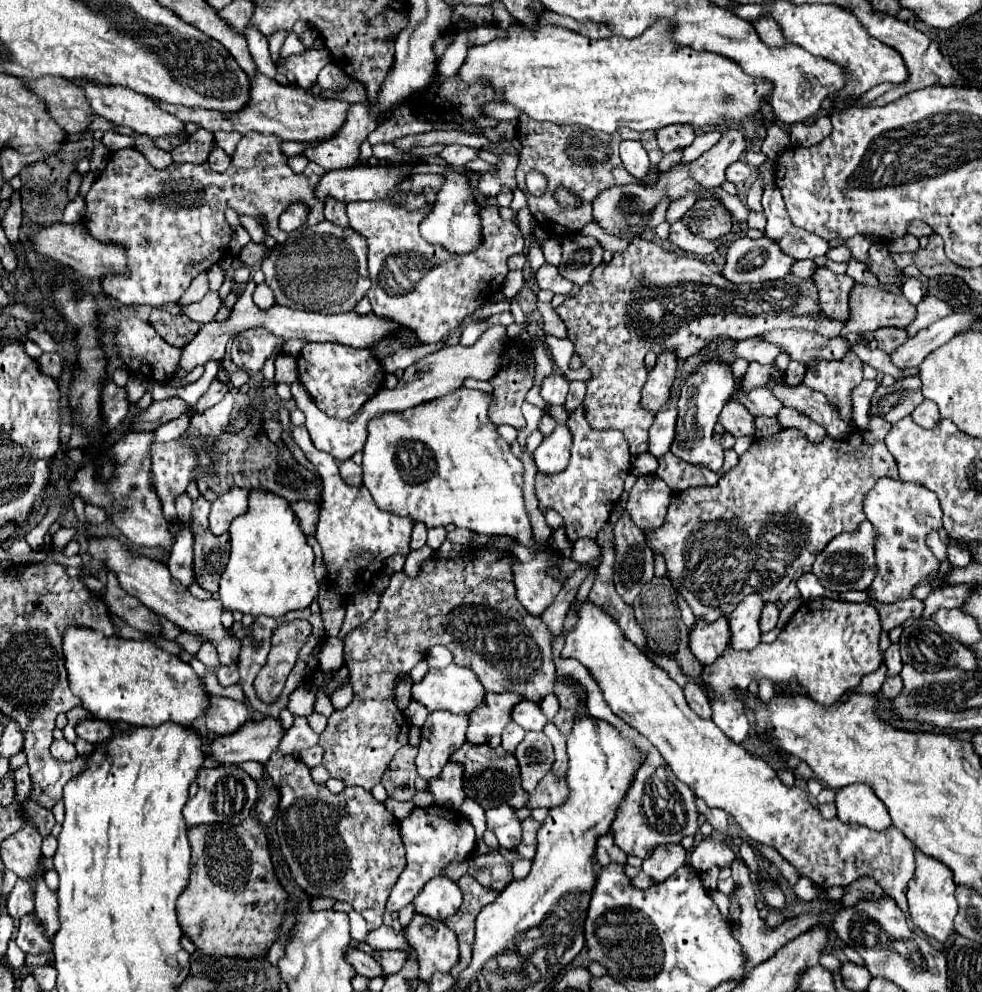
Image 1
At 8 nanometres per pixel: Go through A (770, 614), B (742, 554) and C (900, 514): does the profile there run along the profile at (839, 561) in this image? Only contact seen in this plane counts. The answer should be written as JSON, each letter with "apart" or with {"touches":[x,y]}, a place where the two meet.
{"A":"apart","B":{"touches":[831,540]},"C":{"touches":[874,552]}}

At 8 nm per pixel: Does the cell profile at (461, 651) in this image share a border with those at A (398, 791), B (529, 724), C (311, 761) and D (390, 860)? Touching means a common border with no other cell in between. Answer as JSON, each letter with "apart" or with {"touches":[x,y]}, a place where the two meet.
{"A":{"touches":[390,761]},"B":{"touches":[530,701]},"C":{"touches":[323,752]},"D":{"touches":[360,786]}}

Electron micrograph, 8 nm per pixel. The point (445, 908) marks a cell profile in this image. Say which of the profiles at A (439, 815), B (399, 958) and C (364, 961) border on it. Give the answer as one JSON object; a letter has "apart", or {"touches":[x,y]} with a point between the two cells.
{"A":{"touches":[424,885]},"B":"apart","C":"apart"}

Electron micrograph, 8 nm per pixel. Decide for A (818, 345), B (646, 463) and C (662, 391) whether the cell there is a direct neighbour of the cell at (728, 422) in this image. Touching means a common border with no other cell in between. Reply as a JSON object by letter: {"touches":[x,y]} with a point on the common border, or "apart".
{"A":"apart","B":"apart","C":"apart"}

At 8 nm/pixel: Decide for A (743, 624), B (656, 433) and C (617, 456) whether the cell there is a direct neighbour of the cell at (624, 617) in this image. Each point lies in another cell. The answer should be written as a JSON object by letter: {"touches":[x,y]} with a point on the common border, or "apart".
{"A":"apart","B":"apart","C":{"touches":[600,531]}}

